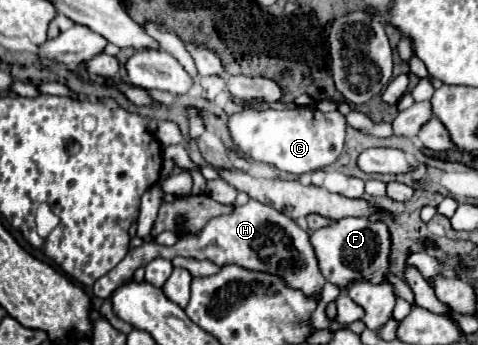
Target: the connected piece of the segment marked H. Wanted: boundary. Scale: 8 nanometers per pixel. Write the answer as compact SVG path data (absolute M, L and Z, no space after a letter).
M249 199L245 205L235 207L229 215L219 215L207 221L207 225L197 233L181 229L177 235L177 243L173 247L141 249L141 255L145 261L151 261L155 257L173 259L181 255L181 257L193 257L197 261L207 259L217 263L219 267L225 263L235 263L253 271L267 271L273 275L281 275L291 287L301 289L307 295L319 293L327 283L321 271L317 269L317 259L309 243L307 231L297 223L293 223L287 215L283 215L275 207L255 199Z

